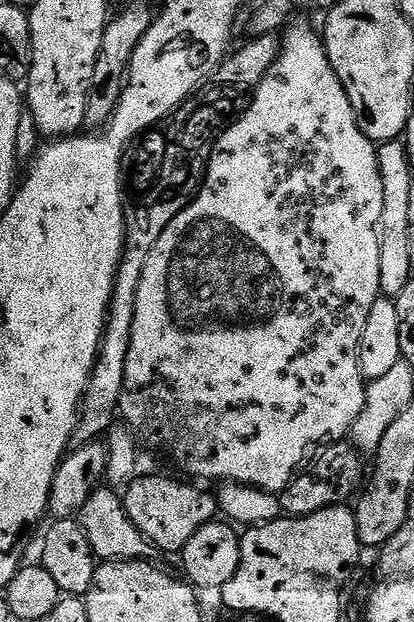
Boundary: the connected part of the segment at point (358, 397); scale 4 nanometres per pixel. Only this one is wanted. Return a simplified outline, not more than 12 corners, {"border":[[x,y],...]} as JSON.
{"border":[[307,25],[137,291],[119,409],[280,494],[359,418],[383,178]]}

